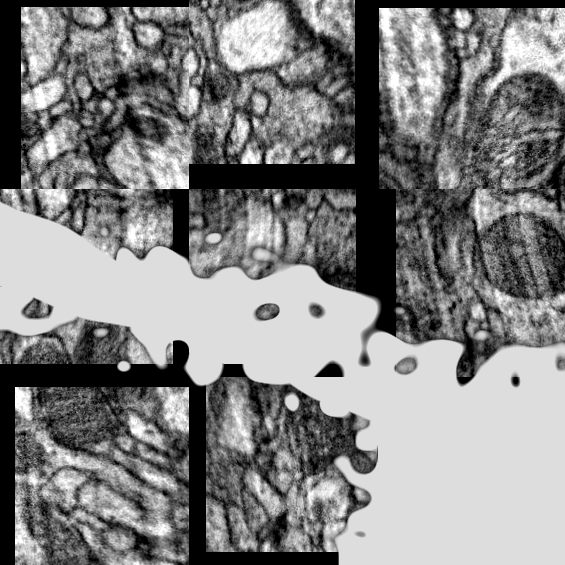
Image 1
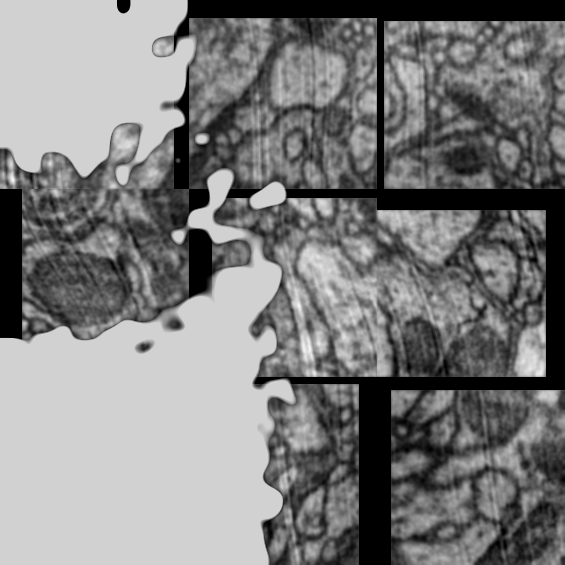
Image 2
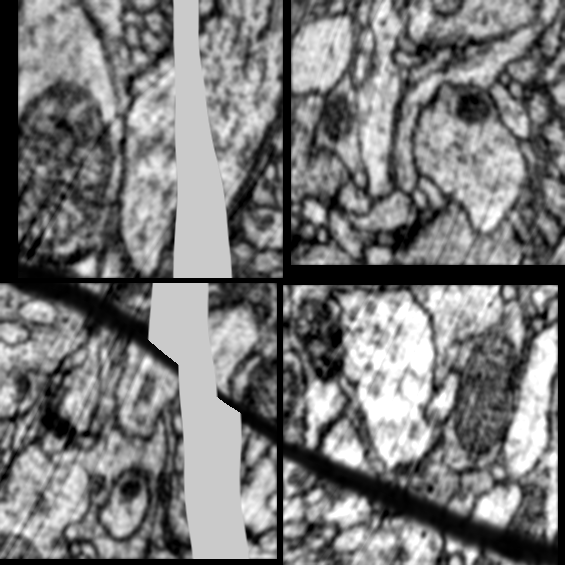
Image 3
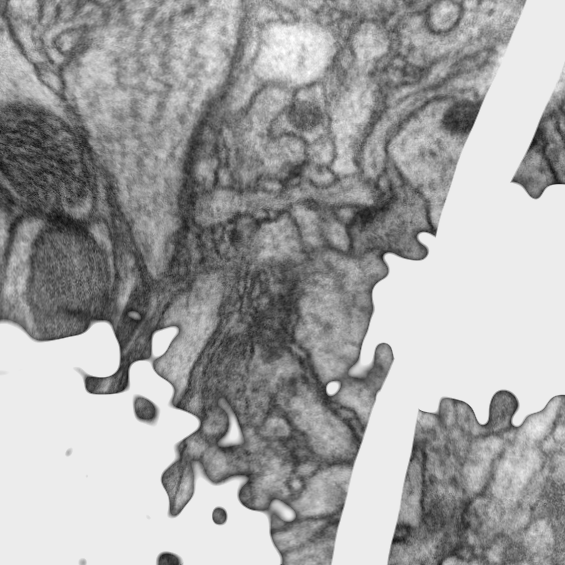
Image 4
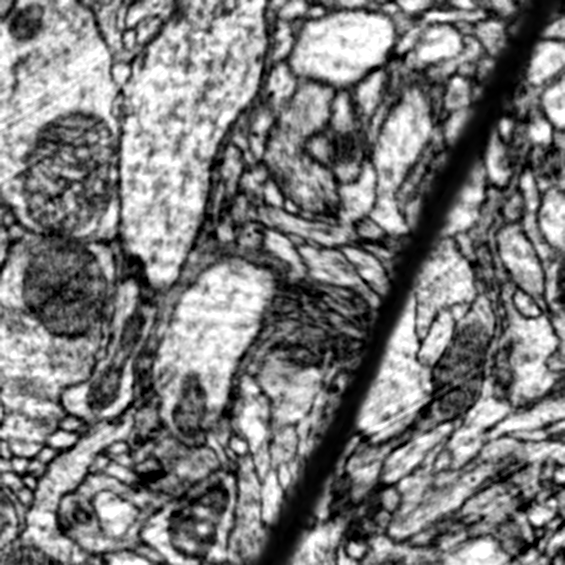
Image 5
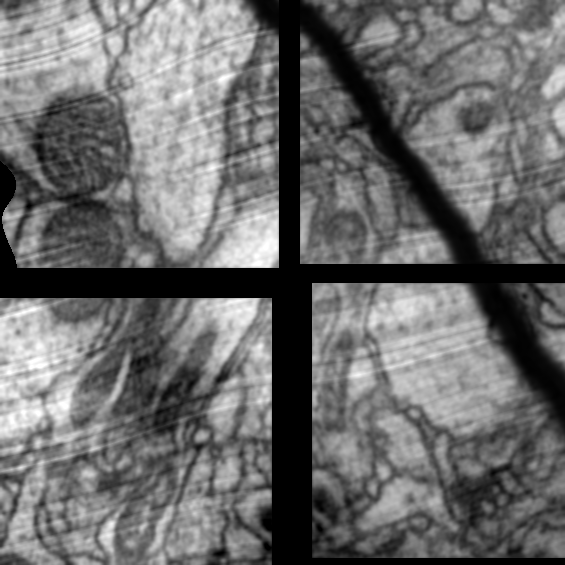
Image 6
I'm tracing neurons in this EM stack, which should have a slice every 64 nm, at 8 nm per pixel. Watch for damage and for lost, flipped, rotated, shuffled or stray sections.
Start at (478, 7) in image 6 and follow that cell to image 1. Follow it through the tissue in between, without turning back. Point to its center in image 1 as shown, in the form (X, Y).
(149, 37)

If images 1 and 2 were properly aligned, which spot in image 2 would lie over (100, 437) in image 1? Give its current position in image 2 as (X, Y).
(474, 418)

